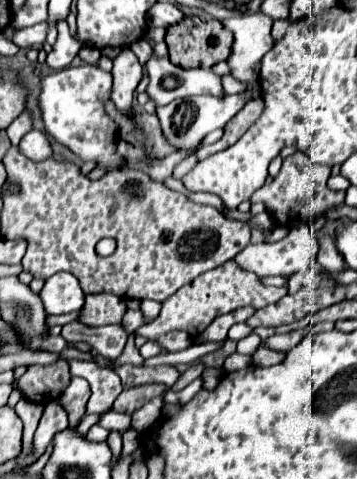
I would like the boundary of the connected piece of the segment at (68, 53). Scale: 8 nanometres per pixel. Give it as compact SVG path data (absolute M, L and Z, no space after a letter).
M61 20L57 24L57 30L59 30L59 36L57 36L57 42L53 44L51 52L47 54L47 66L53 68L53 70L63 70L73 62L73 58L77 56L81 44L71 38L65 20Z

